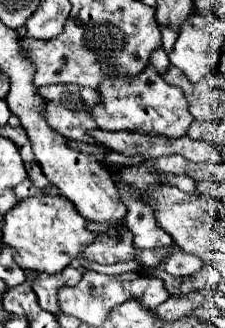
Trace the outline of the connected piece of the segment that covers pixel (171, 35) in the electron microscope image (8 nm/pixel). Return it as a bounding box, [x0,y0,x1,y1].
[159,25,179,54]

